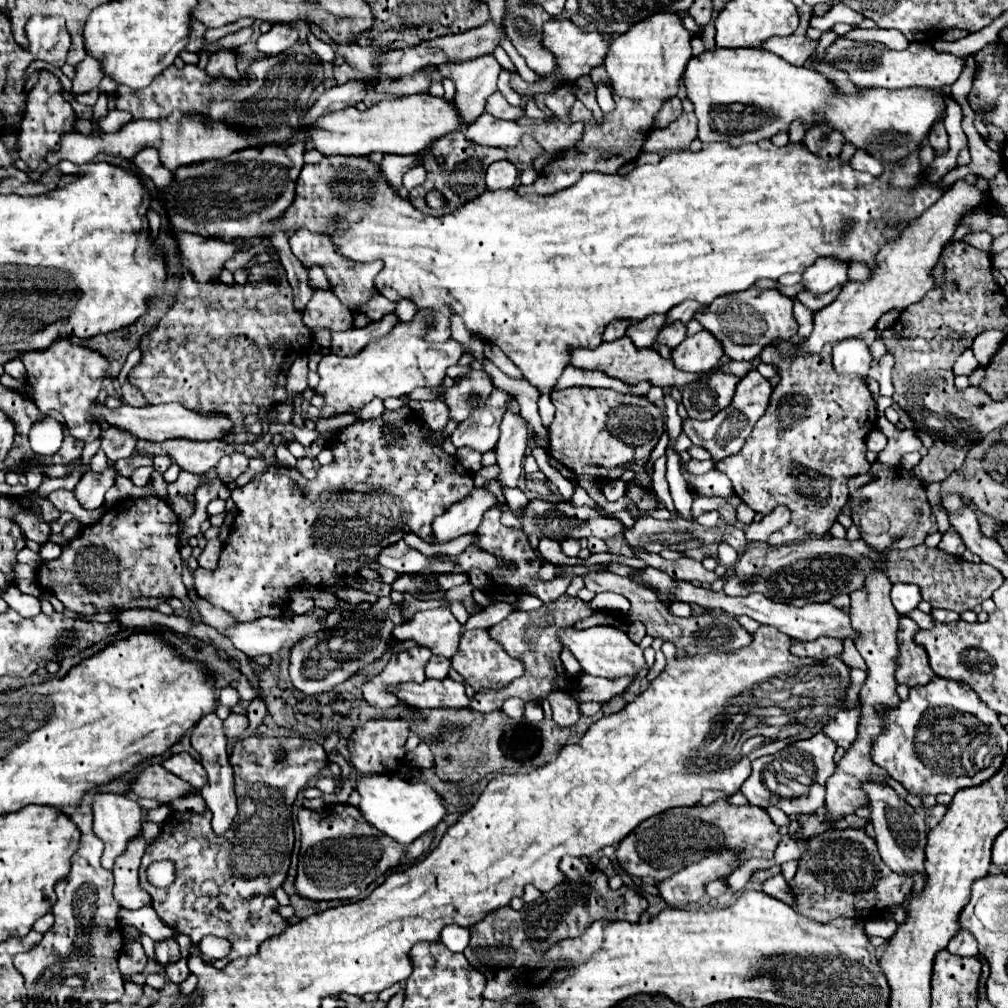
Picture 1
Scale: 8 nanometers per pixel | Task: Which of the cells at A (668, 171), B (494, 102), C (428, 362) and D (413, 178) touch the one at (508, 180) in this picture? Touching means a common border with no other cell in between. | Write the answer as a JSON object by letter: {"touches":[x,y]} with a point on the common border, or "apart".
{"A":{"touches":[501,190]},"B":"apart","C":"apart","D":"apart"}

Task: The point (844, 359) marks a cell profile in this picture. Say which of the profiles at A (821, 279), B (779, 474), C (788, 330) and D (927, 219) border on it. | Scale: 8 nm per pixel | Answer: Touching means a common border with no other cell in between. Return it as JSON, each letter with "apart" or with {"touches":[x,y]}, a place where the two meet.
{"A":"apart","B":{"touches":[838,371]},"C":"apart","D":{"touches":[845,339]}}

